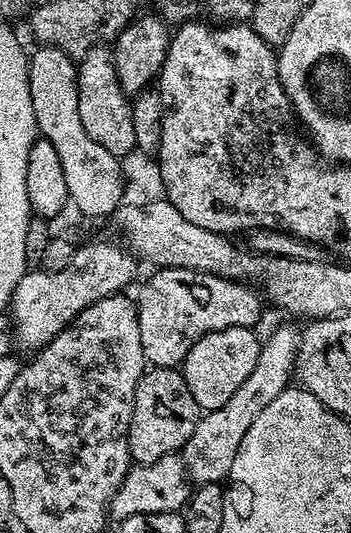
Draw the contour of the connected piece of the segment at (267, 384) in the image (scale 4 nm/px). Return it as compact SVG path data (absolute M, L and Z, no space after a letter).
M278 328L270 337L265 337L260 358L256 362L256 370L244 378L240 390L224 402L216 410L206 412L201 417L188 442L180 449L180 455L186 463L186 475L195 485L216 484L225 481L232 470L232 462L236 462L236 450L240 450L240 442L244 442L244 434L248 434L248 426L256 422L256 418L281 392L286 391L292 380L294 356L298 352L300 332L294 328Z

